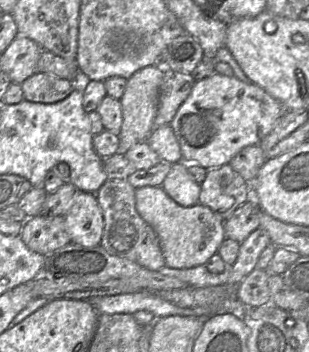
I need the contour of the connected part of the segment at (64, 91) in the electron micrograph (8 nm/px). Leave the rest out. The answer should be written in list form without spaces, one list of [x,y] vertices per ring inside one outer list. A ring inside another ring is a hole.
[[[37,72],[21,83],[24,100],[45,104],[65,99],[75,89],[75,83],[54,75]]]

